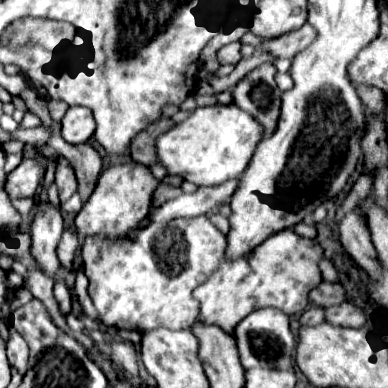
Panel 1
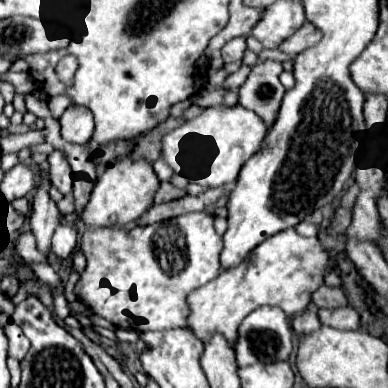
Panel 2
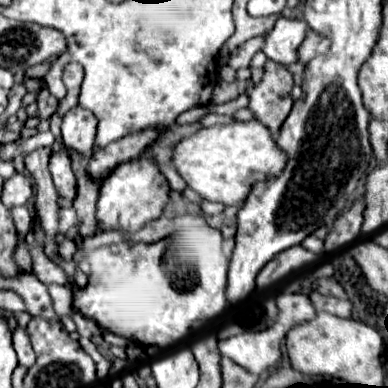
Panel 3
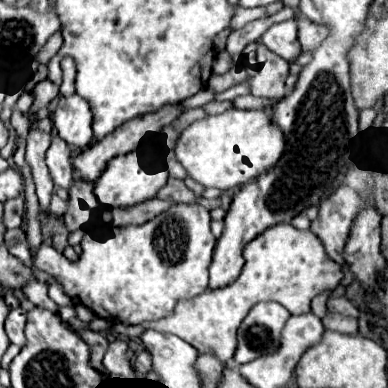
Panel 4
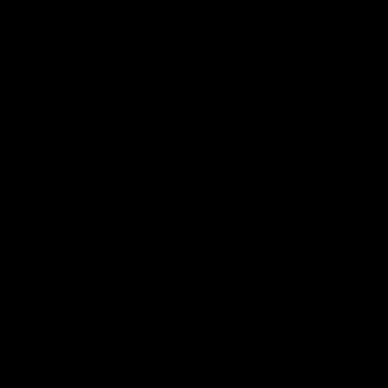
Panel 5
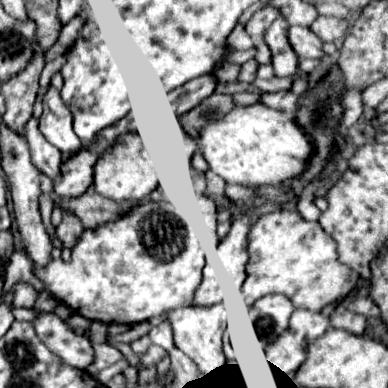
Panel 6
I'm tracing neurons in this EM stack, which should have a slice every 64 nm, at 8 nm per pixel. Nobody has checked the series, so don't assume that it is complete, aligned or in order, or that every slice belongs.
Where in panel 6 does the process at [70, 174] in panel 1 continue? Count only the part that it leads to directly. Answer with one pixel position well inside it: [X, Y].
[47, 159]

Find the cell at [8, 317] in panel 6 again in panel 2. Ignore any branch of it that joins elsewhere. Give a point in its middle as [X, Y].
[18, 345]

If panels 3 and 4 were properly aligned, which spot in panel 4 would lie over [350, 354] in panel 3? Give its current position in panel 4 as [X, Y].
[356, 366]

